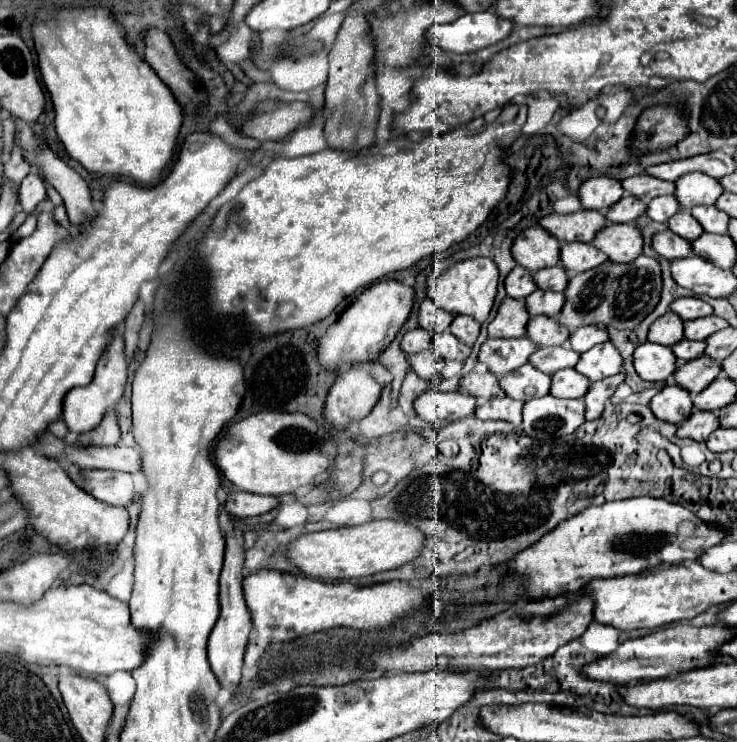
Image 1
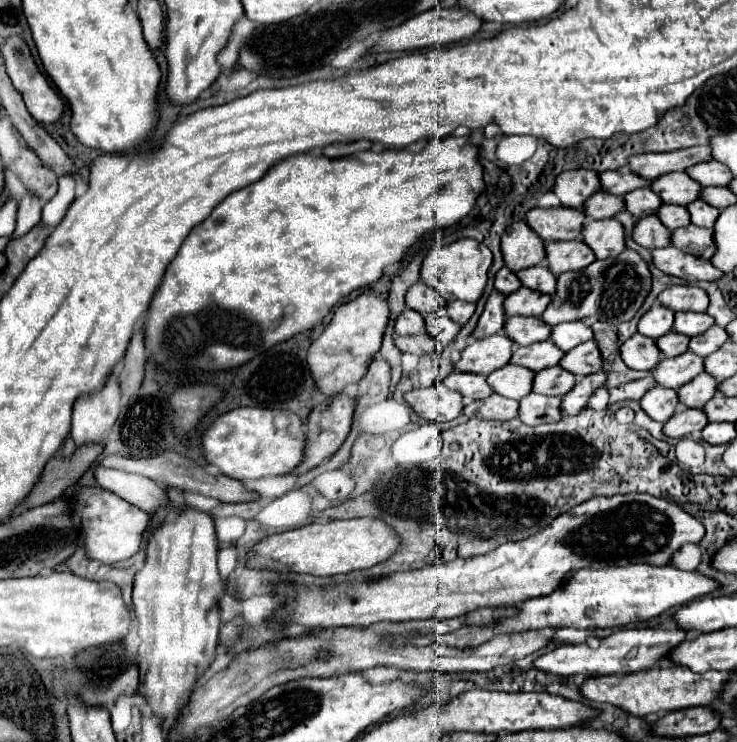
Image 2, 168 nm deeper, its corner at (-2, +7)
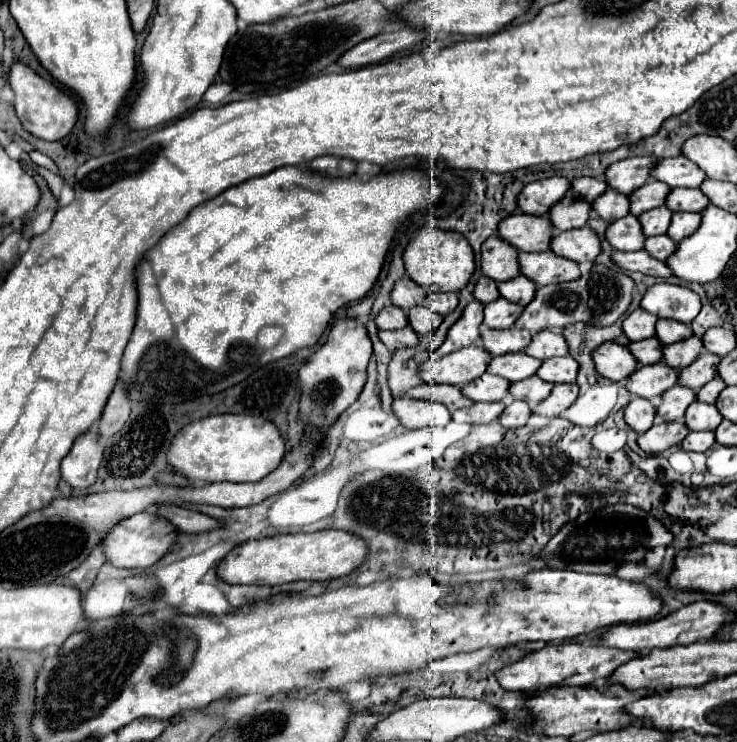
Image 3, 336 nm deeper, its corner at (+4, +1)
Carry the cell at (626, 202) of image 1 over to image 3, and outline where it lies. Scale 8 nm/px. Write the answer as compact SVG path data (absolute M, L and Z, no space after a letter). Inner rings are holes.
M567 195L561 199L561 203L553 205L553 211L549 211L551 223L559 231L575 229L575 227L585 227L589 221L591 213L591 203L585 203L577 195Z

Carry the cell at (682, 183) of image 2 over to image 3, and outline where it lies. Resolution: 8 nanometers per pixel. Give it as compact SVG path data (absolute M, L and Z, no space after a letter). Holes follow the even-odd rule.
M663 181L645 183L635 193L631 193L631 213L641 215L641 213L645 213L649 209L661 207L669 193L671 193L671 189Z

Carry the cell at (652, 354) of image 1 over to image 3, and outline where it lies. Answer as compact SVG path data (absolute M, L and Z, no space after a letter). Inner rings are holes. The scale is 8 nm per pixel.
M617 341L603 343L601 347L597 347L593 351L593 361L595 361L597 371L611 381L627 379L627 375L631 375L639 367L639 363L633 357L633 353L629 351L629 347L617 343Z

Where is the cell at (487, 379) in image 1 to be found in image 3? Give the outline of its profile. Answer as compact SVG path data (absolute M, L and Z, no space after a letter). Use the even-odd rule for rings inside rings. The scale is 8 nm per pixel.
M421 383L421 385L413 387L413 389L409 389L407 391L407 397L413 397L413 399L429 399L429 401L435 401L435 403L443 403L449 409L449 413L473 405L473 401L463 395L463 387L457 387L457 385Z

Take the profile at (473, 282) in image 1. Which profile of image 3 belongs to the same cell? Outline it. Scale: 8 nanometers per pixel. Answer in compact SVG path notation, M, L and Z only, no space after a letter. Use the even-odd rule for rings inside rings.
M437 227L421 229L403 253L409 279L429 293L459 293L475 273L475 253L463 235L441 231Z

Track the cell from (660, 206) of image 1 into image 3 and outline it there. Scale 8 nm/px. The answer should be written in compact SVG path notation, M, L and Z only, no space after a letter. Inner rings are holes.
M609 189L609 191L605 191L605 195L601 195L601 199L593 201L593 211L605 221L621 219L631 213L629 211L629 195Z

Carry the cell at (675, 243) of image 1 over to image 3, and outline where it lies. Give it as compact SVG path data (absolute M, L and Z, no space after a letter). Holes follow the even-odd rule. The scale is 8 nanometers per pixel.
M627 215L625 219L617 219L607 229L607 241L617 251L641 251L645 247L645 233L635 215Z

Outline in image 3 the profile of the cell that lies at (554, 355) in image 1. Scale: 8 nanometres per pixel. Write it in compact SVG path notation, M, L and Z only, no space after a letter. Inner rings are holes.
M517 351L517 353L493 357L491 363L489 363L489 367L487 367L487 373L505 377L511 383L515 383L515 381L527 379L529 375L535 375L537 369L541 367L541 363L543 363L541 359L533 359L525 351Z

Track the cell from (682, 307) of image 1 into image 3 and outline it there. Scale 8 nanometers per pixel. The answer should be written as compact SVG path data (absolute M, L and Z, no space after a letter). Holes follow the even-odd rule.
M659 283L647 289L641 307L661 319L675 319L689 325L699 315L701 301L699 295L687 287Z

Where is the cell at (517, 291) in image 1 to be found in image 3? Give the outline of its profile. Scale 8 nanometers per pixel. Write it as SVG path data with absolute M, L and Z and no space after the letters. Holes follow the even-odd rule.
M479 277L477 285L475 285L475 299L481 301L481 303L491 303L495 299L499 299L499 289L497 289L497 283L489 277Z

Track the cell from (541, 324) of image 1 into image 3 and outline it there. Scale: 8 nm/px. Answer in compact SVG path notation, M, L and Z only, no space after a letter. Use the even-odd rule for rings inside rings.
M509 327L509 329L483 329L481 331L485 349L491 355L505 355L513 351L523 351L531 343L531 335L525 329Z

